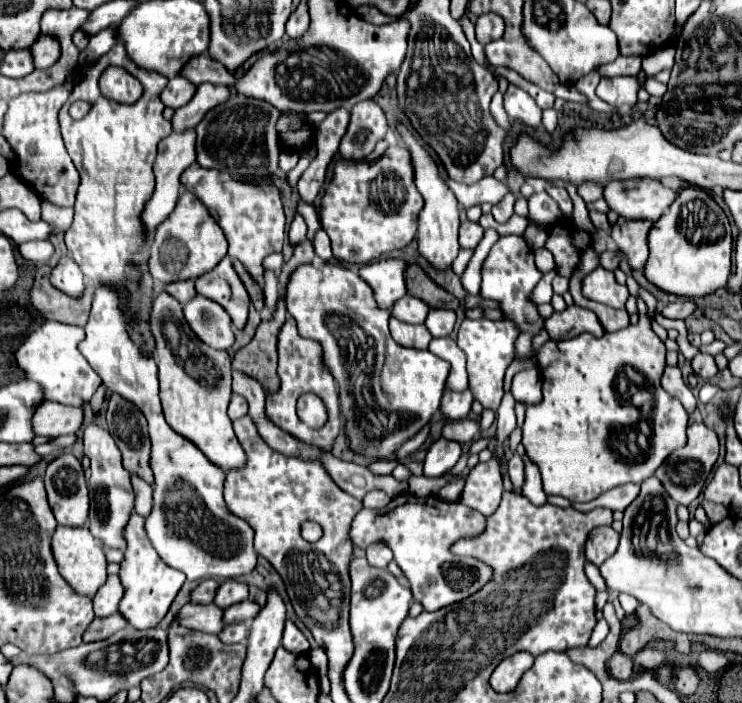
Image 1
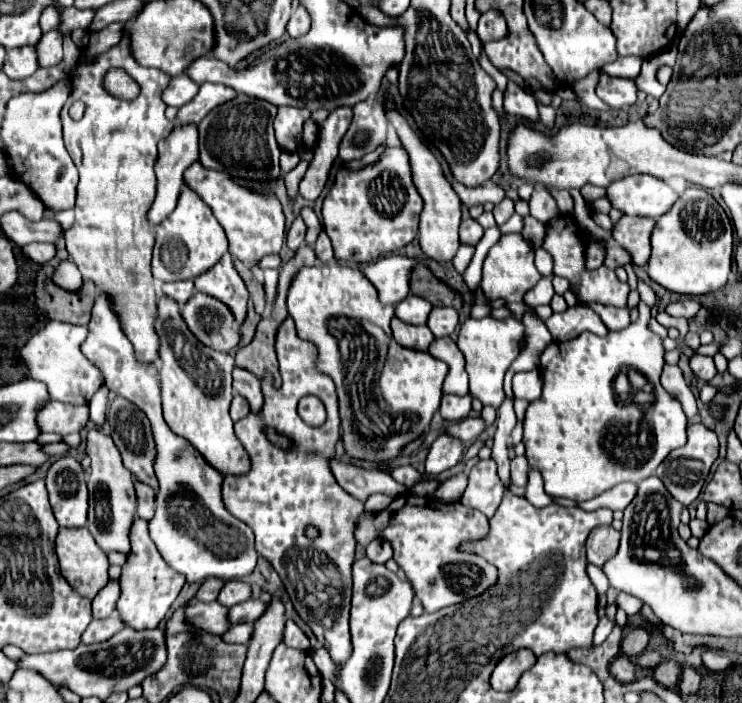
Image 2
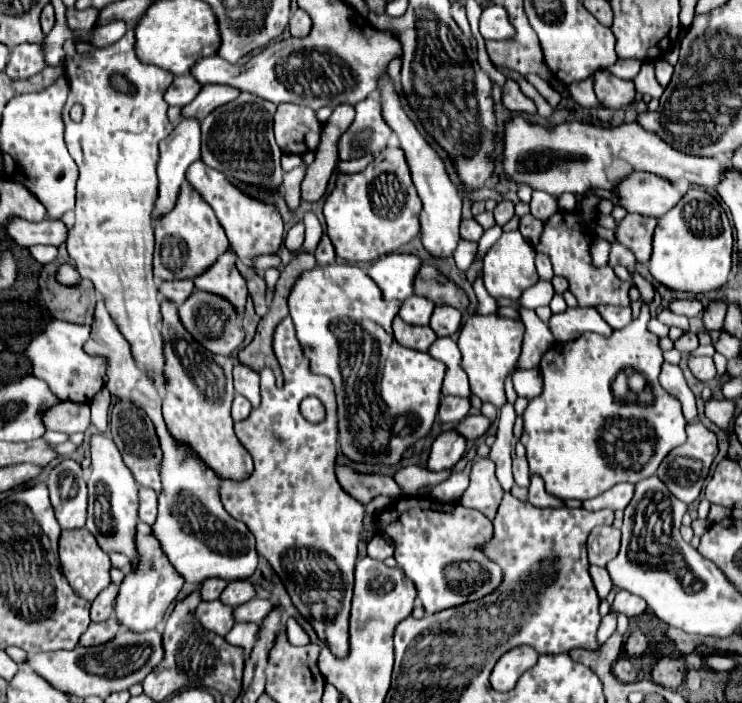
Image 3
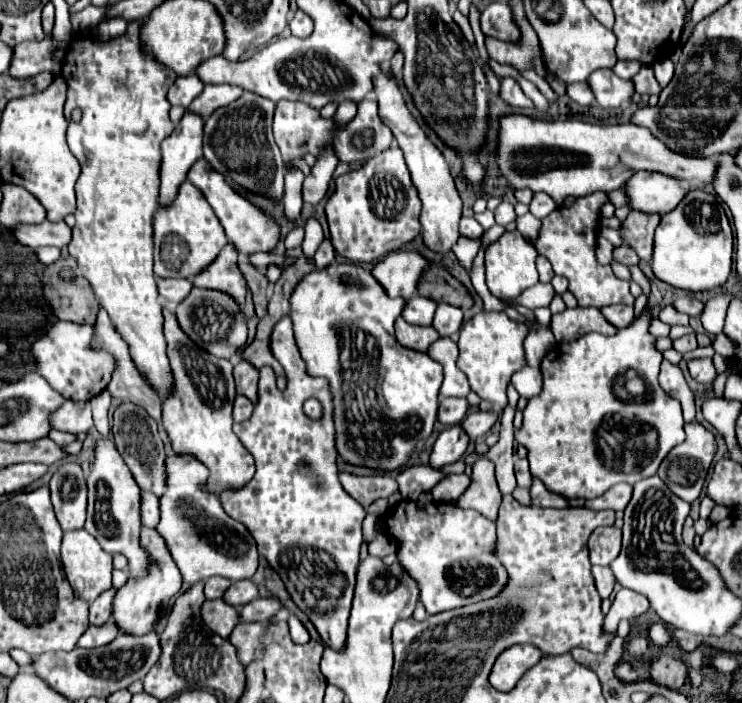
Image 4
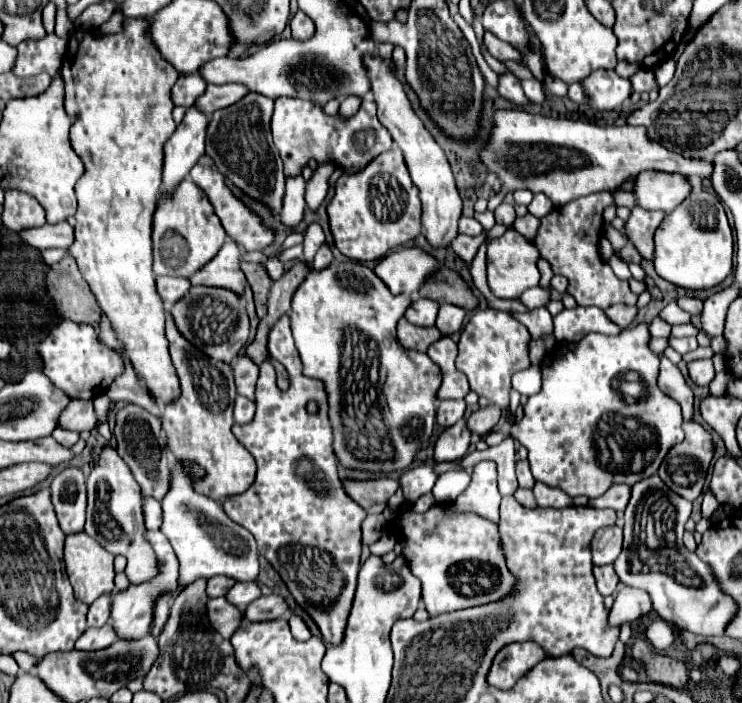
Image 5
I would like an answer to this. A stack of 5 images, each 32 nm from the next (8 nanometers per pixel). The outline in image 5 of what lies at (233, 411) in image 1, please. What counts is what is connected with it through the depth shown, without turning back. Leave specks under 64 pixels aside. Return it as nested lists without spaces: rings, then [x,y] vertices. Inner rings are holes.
[[[238,396],[236,398],[236,404],[234,404],[234,420],[238,424],[244,424],[248,420],[252,420],[252,414],[256,410],[256,404],[244,396]]]

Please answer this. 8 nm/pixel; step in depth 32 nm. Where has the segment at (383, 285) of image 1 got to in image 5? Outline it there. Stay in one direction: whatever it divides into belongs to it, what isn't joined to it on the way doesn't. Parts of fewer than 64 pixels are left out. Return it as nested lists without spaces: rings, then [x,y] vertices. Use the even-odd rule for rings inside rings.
[[[400,248],[384,256],[376,268],[374,274],[388,286],[388,290],[396,294],[414,294],[418,292],[420,284],[436,270],[440,268],[440,262],[434,260],[430,254],[426,254],[420,248]]]

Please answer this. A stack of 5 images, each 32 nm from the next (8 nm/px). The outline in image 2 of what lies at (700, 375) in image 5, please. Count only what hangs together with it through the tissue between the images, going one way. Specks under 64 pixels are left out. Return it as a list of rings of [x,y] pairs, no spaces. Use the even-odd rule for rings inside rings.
[[[692,356],[690,358],[690,368],[694,372],[694,376],[710,382],[714,376],[716,376],[716,366],[714,366],[714,360],[710,356]]]

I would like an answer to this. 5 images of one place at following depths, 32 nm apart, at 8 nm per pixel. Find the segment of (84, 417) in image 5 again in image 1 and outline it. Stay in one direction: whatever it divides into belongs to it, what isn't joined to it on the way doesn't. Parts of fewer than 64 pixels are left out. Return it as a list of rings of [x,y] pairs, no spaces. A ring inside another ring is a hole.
[[[44,400],[32,414],[32,430],[36,436],[66,436],[74,434],[82,424],[82,408],[64,406]]]

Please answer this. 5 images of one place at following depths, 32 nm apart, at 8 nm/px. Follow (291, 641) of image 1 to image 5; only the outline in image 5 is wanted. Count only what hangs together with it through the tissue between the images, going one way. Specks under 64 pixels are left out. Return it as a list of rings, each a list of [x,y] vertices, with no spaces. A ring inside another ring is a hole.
[[[290,616],[290,630],[292,630],[292,636],[298,640],[298,642],[306,642],[306,640],[310,640],[310,630],[308,630],[308,626],[302,622],[302,618],[300,616]]]

